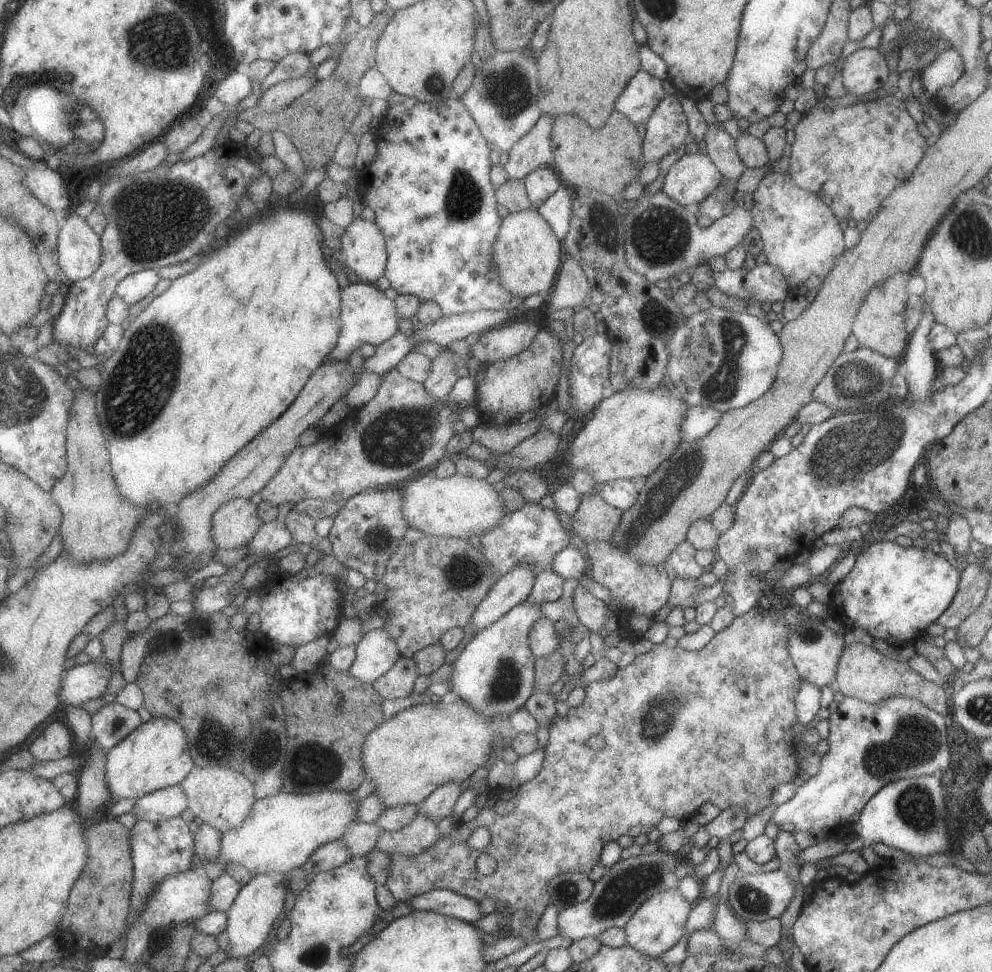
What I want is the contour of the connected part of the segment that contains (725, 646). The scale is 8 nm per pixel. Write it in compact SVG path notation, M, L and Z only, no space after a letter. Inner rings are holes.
M758 604L755 606L752 606L750 610L746 614L742 614L742 616L736 616L727 628L724 630L716 633L714 635L714 638L702 648L702 650L696 651L687 651L684 650L678 646L676 647L667 647L663 643L658 643L654 645L654 648L650 650L650 652L645 652L642 654L639 654L634 659L634 662L632 664L626 665L624 667L619 667L618 671L616 672L616 675L613 678L610 678L610 680L599 680L594 681L592 683L589 683L587 687L585 688L586 696L584 699L584 704L580 708L571 708L570 709L570 716L568 718L562 718L562 716L558 716L556 718L556 722L554 722L554 726L550 729L550 740L549 745L547 746L547 757L546 762L544 763L544 768L542 769L542 772L540 773L540 776L536 776L532 782L528 782L528 784L521 785L522 789L519 792L516 792L516 790L502 790L502 794L496 794L496 796L502 796L500 800L496 803L496 798L492 798L490 800L490 804L488 806L485 806L480 813L480 816L473 820L472 822L459 822L453 829L453 831L450 834L444 835L444 838L438 842L438 844L434 844L432 848L428 848L428 850L425 850L422 852L422 854L419 854L418 856L408 856L408 854L400 854L400 852L395 852L392 854L392 858L394 858L394 862L392 862L392 878L388 880L388 886L391 892L394 894L395 898L398 900L398 902L410 902L412 898L416 898L417 896L422 896L423 894L438 890L438 889L450 889L456 892L460 892L460 894L464 894L466 896L470 896L470 898L474 898L474 900L478 900L478 902L483 903L484 900L488 900L488 898L494 898L496 902L498 902L498 912L504 914L506 918L508 918L508 925L505 927L505 936L514 936L518 938L524 938L528 944L535 942L538 939L538 926L540 926L540 920L542 920L542 916L546 914L546 908L550 906L550 904L553 902L552 898L552 880L556 878L557 876L564 875L565 873L574 873L574 872L582 872L582 874L590 874L590 870L598 864L598 860L600 860L600 853L602 852L602 848L604 848L605 844L608 844L608 842L612 842L612 840L618 840L622 834L628 834L628 836L636 837L640 834L649 834L654 828L660 824L660 821L662 818L677 818L679 821L686 821L687 819L693 818L695 815L699 813L701 810L701 807L706 802L711 802L714 804L714 806L718 806L721 811L726 810L726 808L730 808L730 806L744 806L744 810L746 810L746 814L748 814L748 818L750 816L754 816L756 812L760 812L762 808L766 808L766 806L772 804L771 800L771 794L773 789L778 786L778 784L784 784L787 782L794 782L794 779L796 776L798 776L799 771L799 762L797 758L797 751L796 751L796 734L793 731L794 724L798 724L798 718L796 718L796 694L800 692L800 687L802 686L803 679L801 678L800 674L798 674L798 671L796 670L796 667L794 666L794 662L792 662L791 656L790 656L790 650L788 650L788 632L790 632L790 626L792 626L792 617L790 616L791 610L790 609L782 609L782 610L775 610L774 608L768 608L764 609L762 606L759 606ZM591 736L602 736L604 738L604 742L606 742L606 746L604 748L600 748L600 750L594 750L590 748L590 746L586 745L586 742L588 742L588 739ZM479 828L490 828L490 832L492 832L492 836L494 836L494 840L492 840L492 844L488 846L485 850L476 850L475 848L472 848L470 846L470 839L472 836L474 836L474 832L478 830ZM484 852L487 852L488 854L491 854L495 857L495 859L498 862L497 870L493 872L489 876L484 876L480 870L478 870L478 858L484 854Z

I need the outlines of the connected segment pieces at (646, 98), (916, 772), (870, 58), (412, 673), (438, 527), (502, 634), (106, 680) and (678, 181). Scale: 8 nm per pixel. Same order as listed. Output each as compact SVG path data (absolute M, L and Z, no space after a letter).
M641 68L620 94L616 110L626 114L635 124L646 124L665 95L662 80Z
M892 695L880 699L878 704L870 704L845 696L838 710L826 716L829 719L829 750L822 756L820 772L799 786L790 800L778 805L771 818L779 830L786 830L794 836L801 849L811 847L816 841L828 840L839 828L857 824L868 800L886 784L905 778L942 774L950 768L951 754L946 740L948 718L924 706L917 698Z
M860 48L844 59L843 85L850 94L864 96L886 85L890 73L878 48Z
M403 656L388 674L375 682L375 685L386 700L410 698L420 675L420 667L415 657Z
M434 471L425 472L414 480L410 480L402 486L406 492L406 506L404 506L404 516L408 518L412 529L424 530L428 534L434 534L440 537L460 537L469 539L479 536L481 539L488 532L492 532L502 518L508 514L503 492L498 492L493 484L486 479L472 478L463 474L455 474L452 478L440 478Z
M526 600L500 622L474 636L457 658L448 679L458 698L461 696L488 718L502 714L511 716L527 706L537 691L537 656L532 648L532 630L546 617L542 608L544 605Z
M100 658L80 666L72 666L62 684L63 707L84 706L88 700L104 696L108 692L112 673L112 665Z
M685 153L669 169L663 191L682 206L693 208L704 202L722 180L722 173L707 154Z

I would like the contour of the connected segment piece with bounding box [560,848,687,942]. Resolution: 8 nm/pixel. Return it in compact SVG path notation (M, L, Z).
M658 848L651 854L634 856L634 858L628 858L628 860L619 860L609 866L602 878L596 882L592 898L561 911L560 935L568 936L574 942L580 942L586 937L598 938L602 932L612 927L624 929L633 914L648 898L656 896L658 892L664 892L664 890L678 889L681 879L676 876L674 870L683 860L687 859Z

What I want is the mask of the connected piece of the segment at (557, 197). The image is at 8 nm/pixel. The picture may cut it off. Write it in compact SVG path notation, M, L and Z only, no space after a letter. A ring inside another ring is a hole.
M565 183L560 192L556 192L542 208L540 212L552 223L556 234L564 241L572 230L572 221L574 220L574 198L571 187Z

